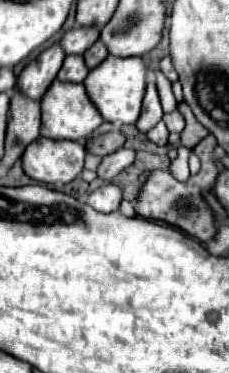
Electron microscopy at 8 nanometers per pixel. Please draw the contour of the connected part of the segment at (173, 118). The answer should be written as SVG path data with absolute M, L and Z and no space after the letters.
M178 108L172 110L172 112L168 112L168 114L164 114L162 120L164 120L164 124L168 126L170 132L178 132L178 134L180 134L180 132L184 130L184 126L186 126L186 124L184 124L184 116L182 116L182 112L180 112Z

